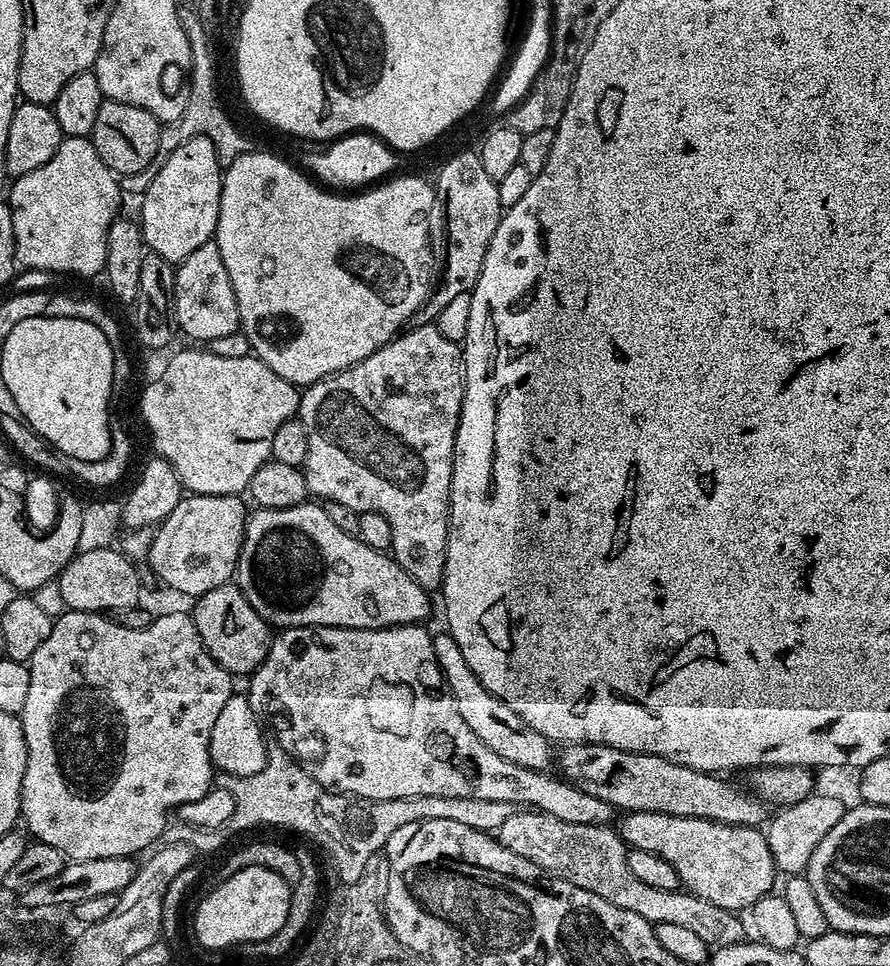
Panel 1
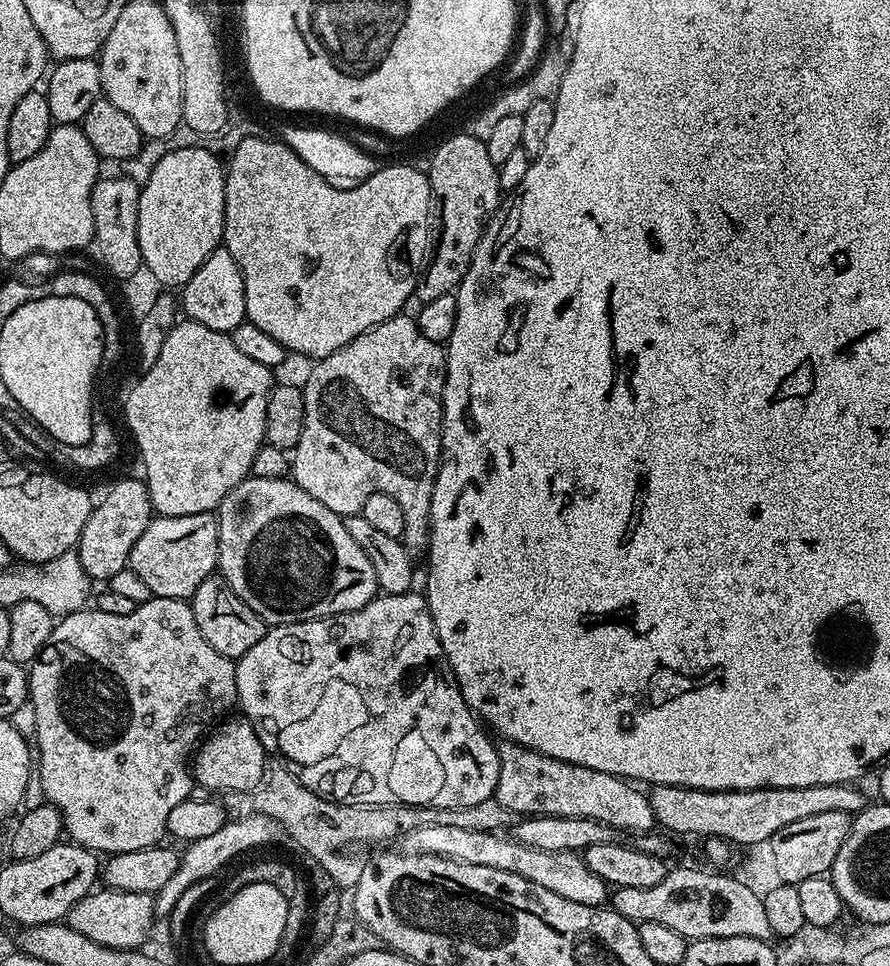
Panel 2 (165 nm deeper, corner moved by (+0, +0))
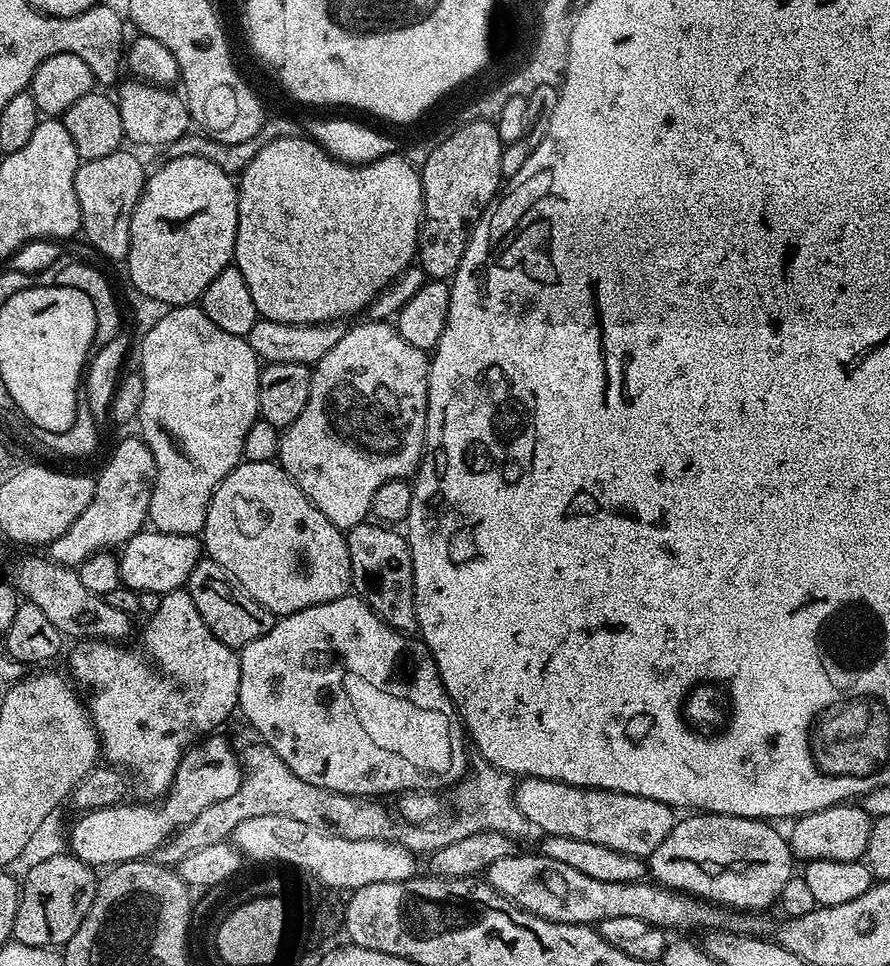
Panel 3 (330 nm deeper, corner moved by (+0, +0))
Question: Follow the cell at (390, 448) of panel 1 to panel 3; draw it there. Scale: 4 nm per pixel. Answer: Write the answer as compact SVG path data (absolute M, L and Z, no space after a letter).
M369 319L363 323L345 330L326 358L312 368L306 410L280 433L280 467L296 482L302 494L310 498L313 506L322 510L341 530L365 523L372 511L374 490L378 490L382 482L409 479L424 457L429 353L410 346L391 323Z

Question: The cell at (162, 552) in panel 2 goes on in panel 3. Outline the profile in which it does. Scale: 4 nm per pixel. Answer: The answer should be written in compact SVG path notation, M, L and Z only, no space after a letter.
M155 530L135 532L118 552L120 583L136 592L174 592L183 589L190 578L190 570L202 558L202 544L196 536L166 534Z

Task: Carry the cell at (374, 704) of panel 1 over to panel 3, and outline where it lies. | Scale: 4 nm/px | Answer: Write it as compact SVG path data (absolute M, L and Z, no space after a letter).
M349 594L334 602L322 602L318 606L310 606L301 612L292 612L288 616L277 619L269 632L262 634L254 642L239 649L240 658L240 703L239 711L244 711L246 719L252 723L259 739L271 748L272 753L282 758L282 762L302 782L310 782L310 786L325 788L331 792L340 792L343 796L361 798L384 798L387 792L403 794L406 792L434 792L452 784L460 775L465 775L464 767L468 764L468 752L464 749L466 733L460 716L452 700L446 694L442 678L438 674L438 666L428 653L424 641L407 632L391 628L382 617L365 604L359 596Z

